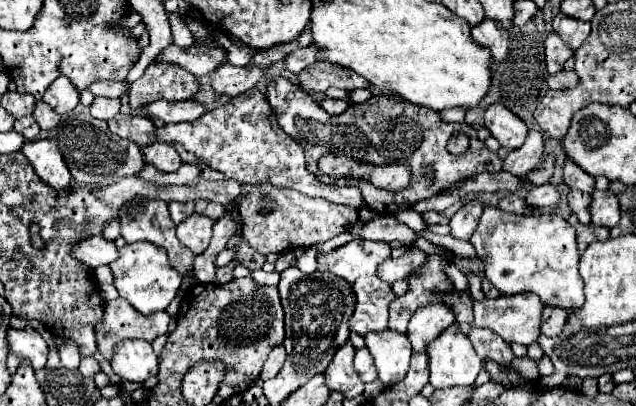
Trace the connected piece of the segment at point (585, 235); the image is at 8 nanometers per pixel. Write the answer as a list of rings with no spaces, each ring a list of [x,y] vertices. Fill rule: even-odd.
[[[575,214],[569,216],[569,224],[573,224],[575,230],[577,230],[579,252],[583,252],[595,240],[607,240],[609,238],[609,228],[603,228],[603,226],[601,228],[593,228],[591,224],[581,224],[581,222],[577,222]]]

